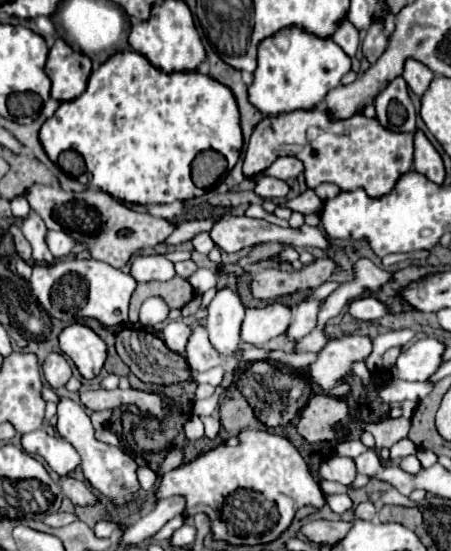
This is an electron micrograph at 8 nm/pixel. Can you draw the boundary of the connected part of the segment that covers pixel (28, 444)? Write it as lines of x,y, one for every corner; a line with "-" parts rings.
43,429
25,433
21,445
29,455
41,455
57,475
69,475
79,467
77,451
59,435
49,435

